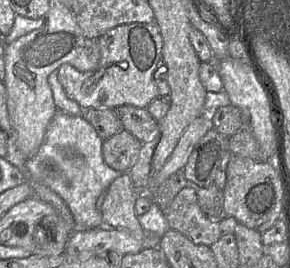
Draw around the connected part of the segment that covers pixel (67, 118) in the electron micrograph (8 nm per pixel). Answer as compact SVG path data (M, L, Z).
M57 109L38 153L26 162L26 179L43 182L61 197L73 218L74 231L103 227L101 210L96 207L97 198L123 174L105 163L103 141L82 115L72 116Z

